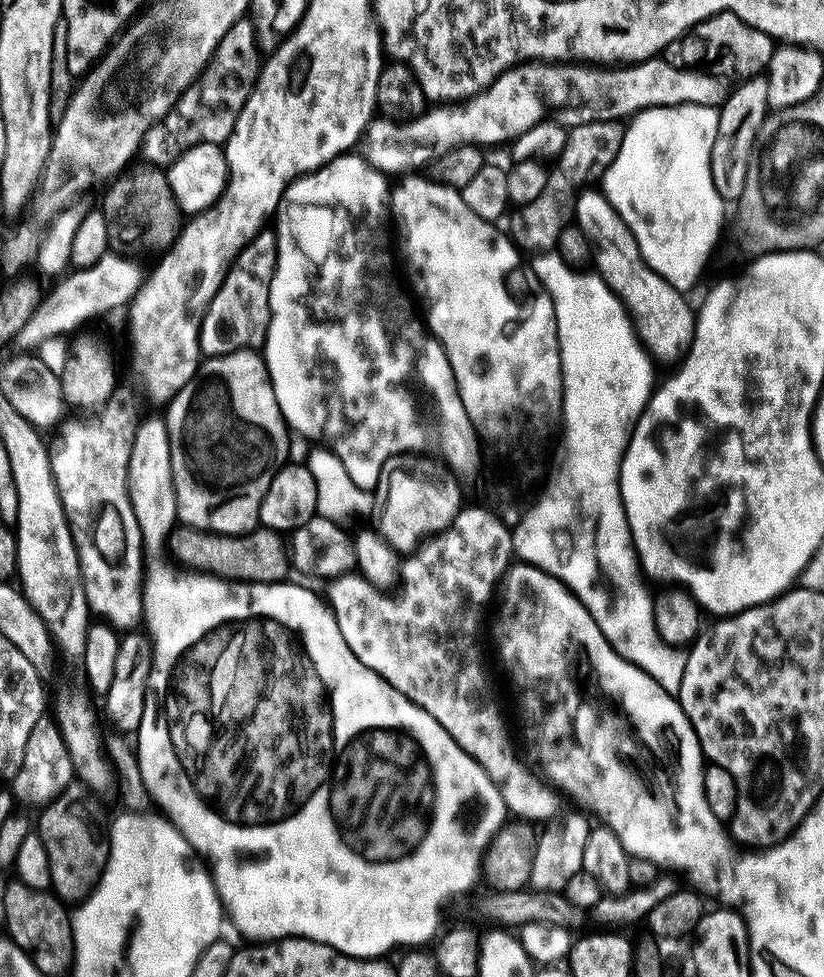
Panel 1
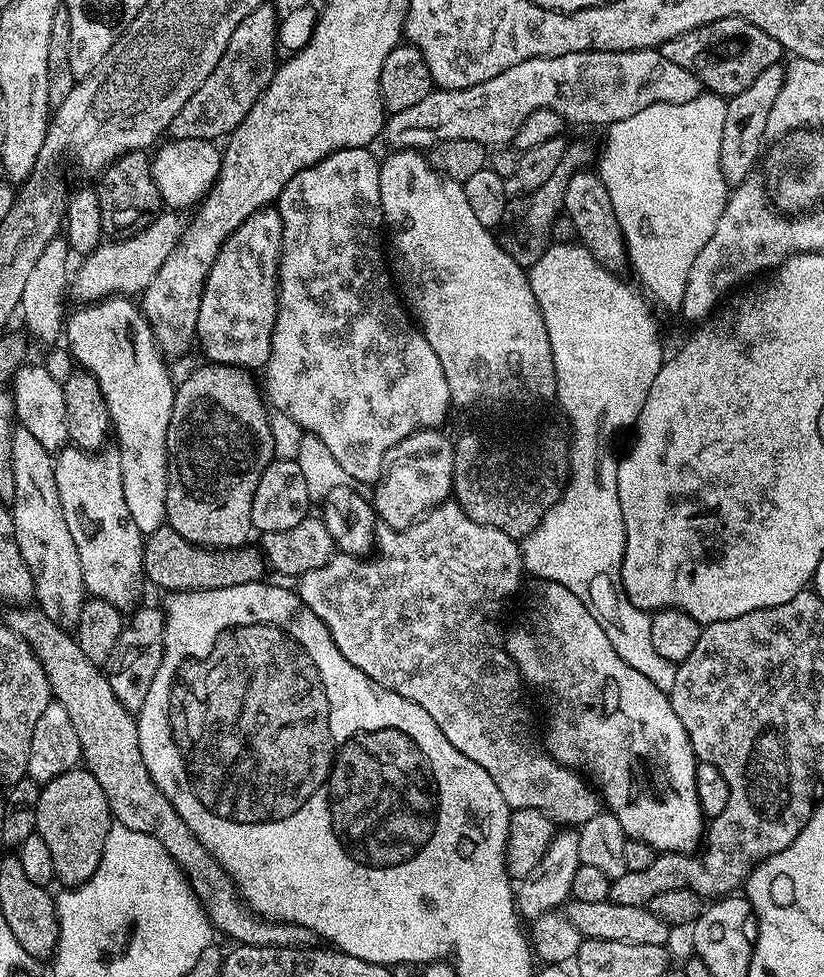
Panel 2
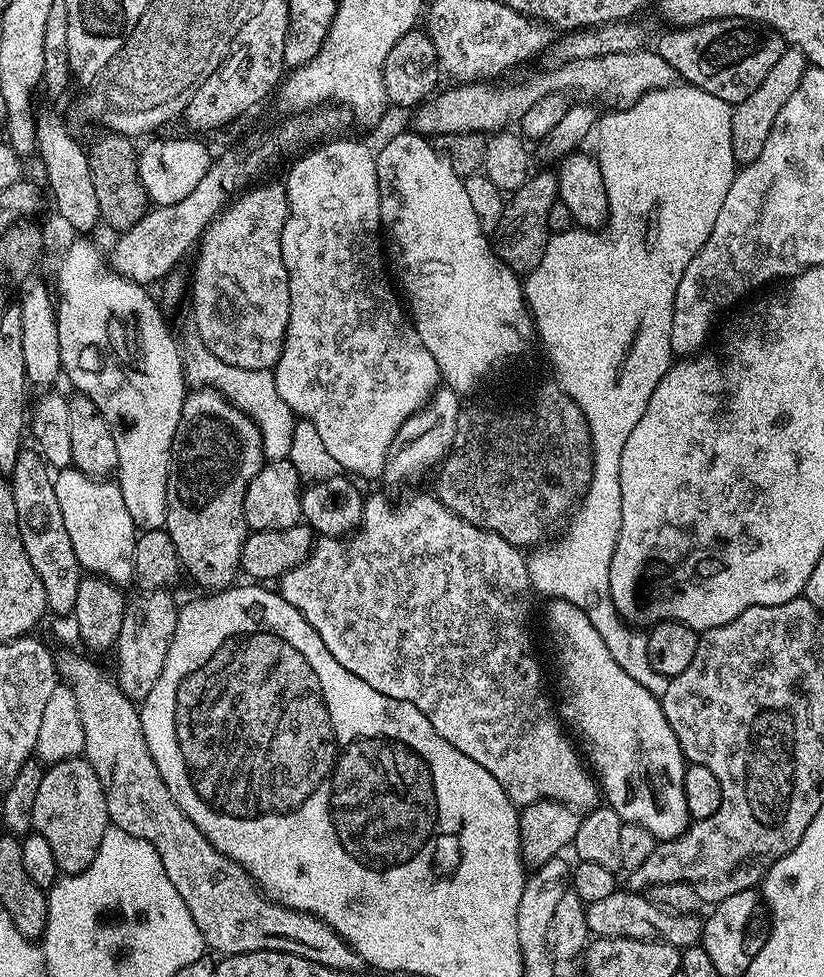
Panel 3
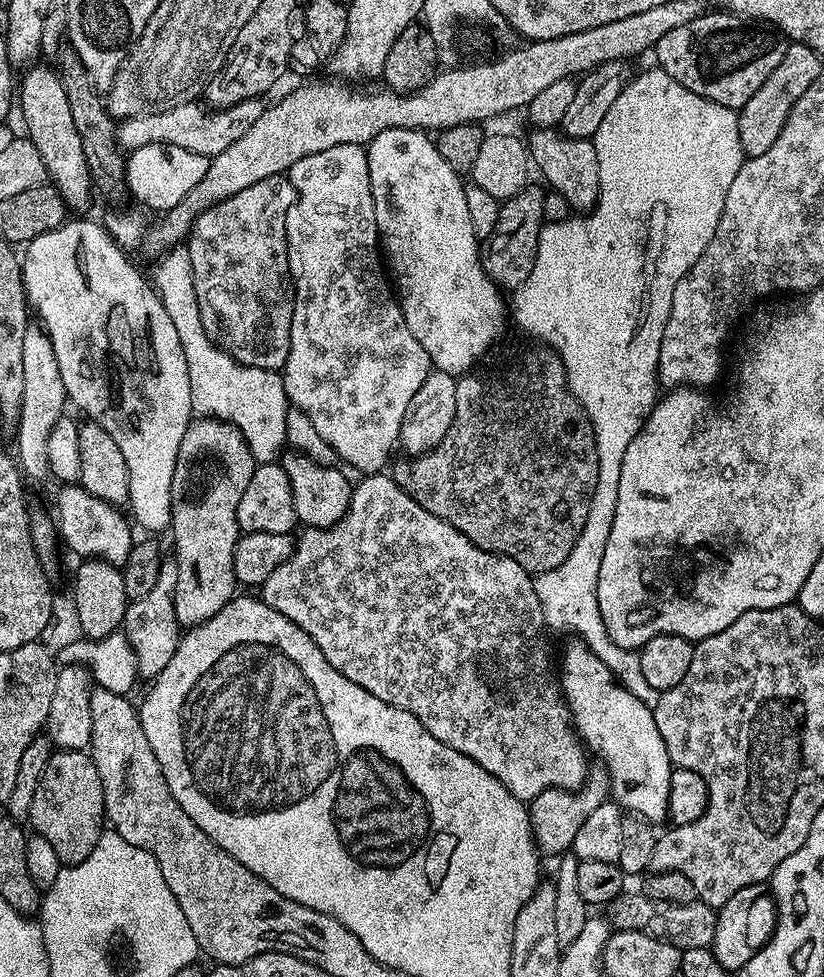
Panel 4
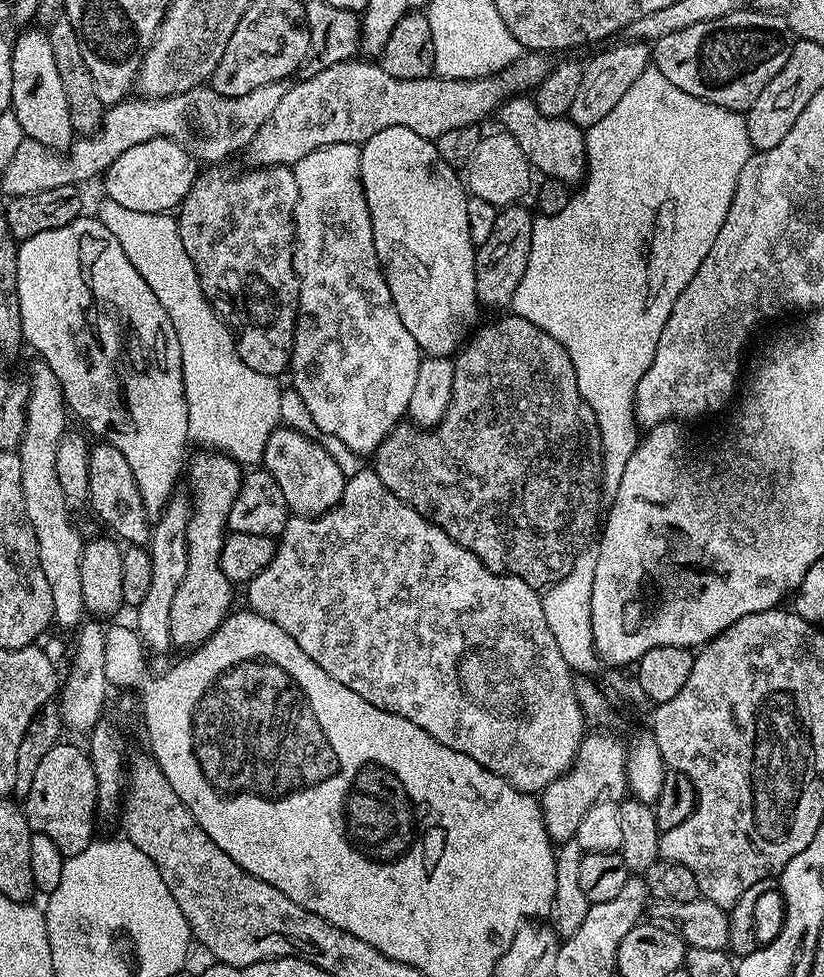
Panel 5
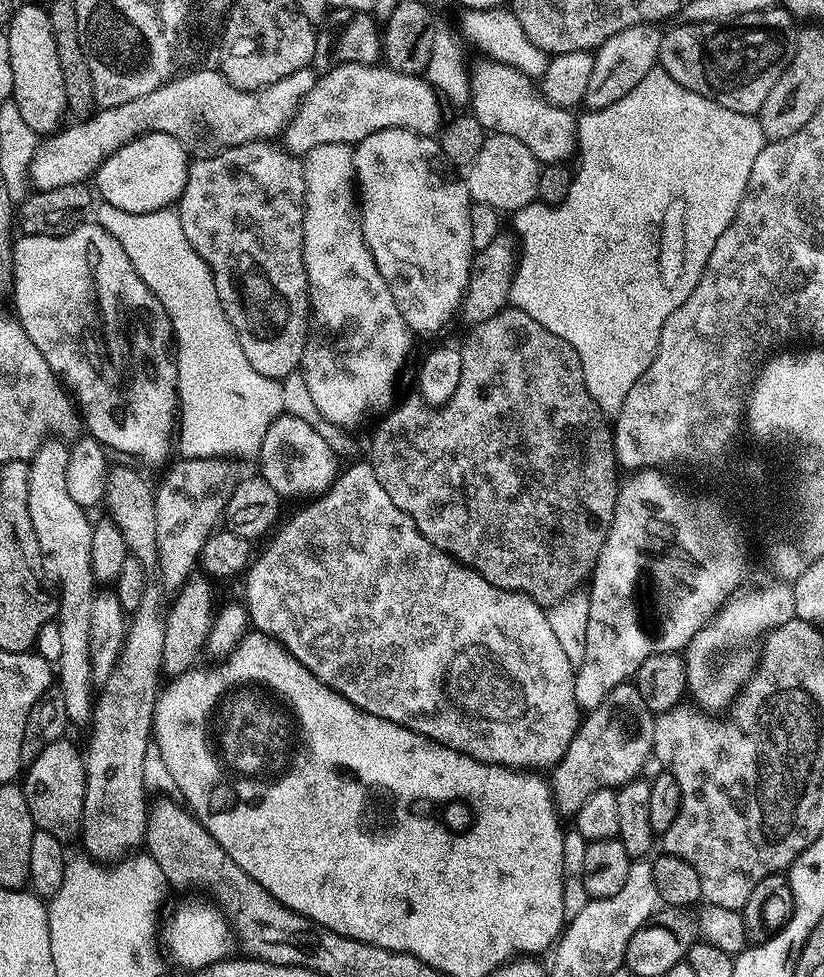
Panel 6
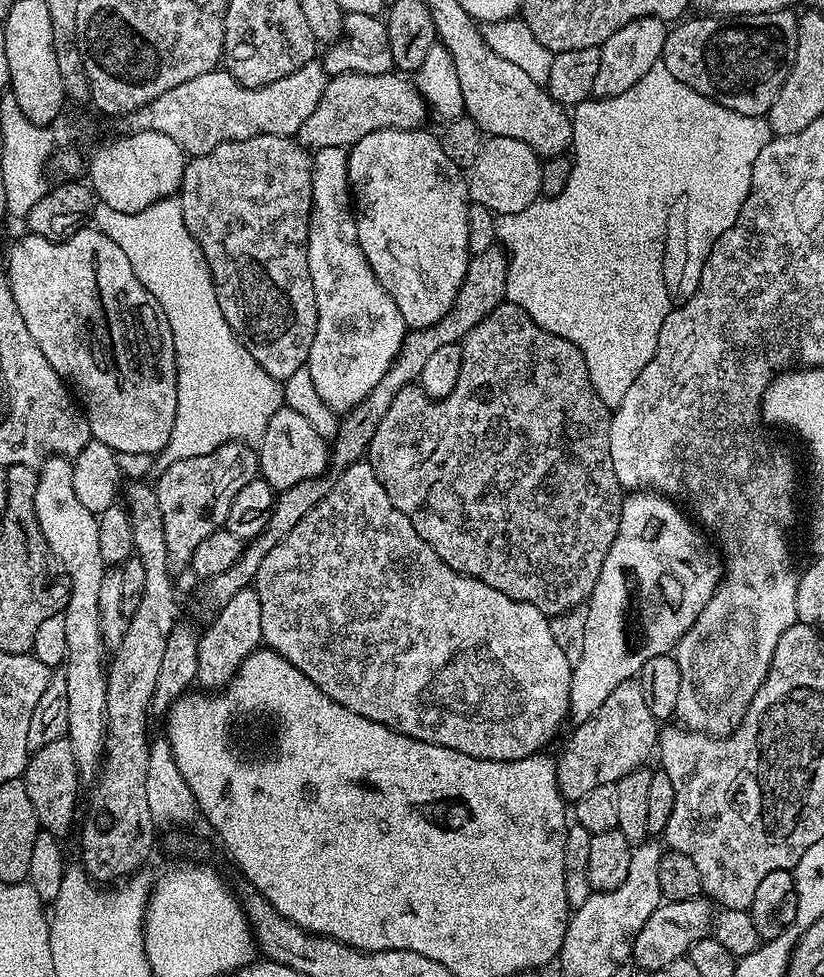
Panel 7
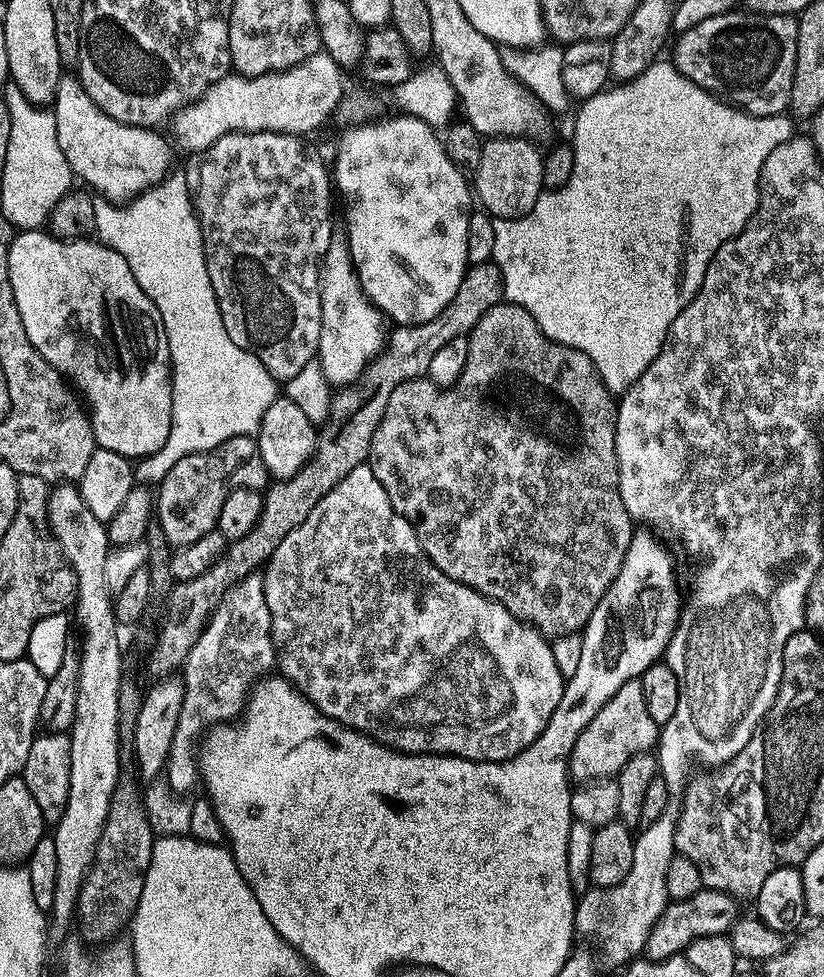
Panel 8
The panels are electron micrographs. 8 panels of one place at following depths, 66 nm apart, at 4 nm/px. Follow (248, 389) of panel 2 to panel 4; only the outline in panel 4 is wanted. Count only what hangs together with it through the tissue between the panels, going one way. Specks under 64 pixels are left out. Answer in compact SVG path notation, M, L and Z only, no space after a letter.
M193 419L182 438L182 446L178 446L170 533L178 570L174 614L185 629L214 618L237 595L234 546L242 535L238 526L238 502L256 466L243 434L224 420Z

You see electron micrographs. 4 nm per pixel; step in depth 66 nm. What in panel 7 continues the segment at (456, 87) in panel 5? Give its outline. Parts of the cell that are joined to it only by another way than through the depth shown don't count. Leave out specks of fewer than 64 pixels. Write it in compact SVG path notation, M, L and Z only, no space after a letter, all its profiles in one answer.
M395 71L386 74L337 72L324 87L322 98L318 106L314 106L310 118L302 122L298 140L309 150L330 146L348 150L366 138L366 134L374 134L383 128L419 129L427 116L430 116L429 105L415 83Z

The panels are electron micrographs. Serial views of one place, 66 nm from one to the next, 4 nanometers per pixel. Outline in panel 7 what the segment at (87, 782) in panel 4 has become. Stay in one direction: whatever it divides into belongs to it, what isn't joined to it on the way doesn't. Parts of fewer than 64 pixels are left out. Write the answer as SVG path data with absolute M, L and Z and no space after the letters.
M65 738L49 742L42 750L31 753L28 765L24 768L23 782L26 794L30 794L30 803L38 818L41 829L51 836L64 838L76 820L76 803L80 800L82 781L74 758L74 750Z

